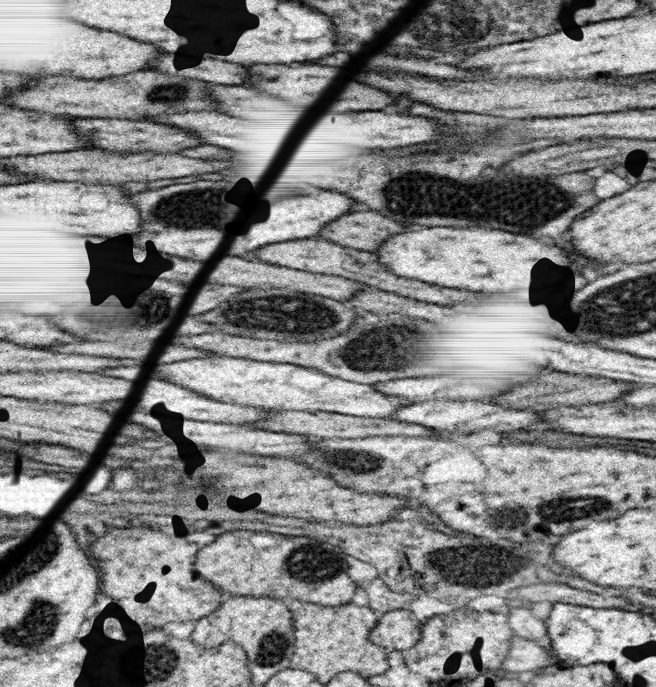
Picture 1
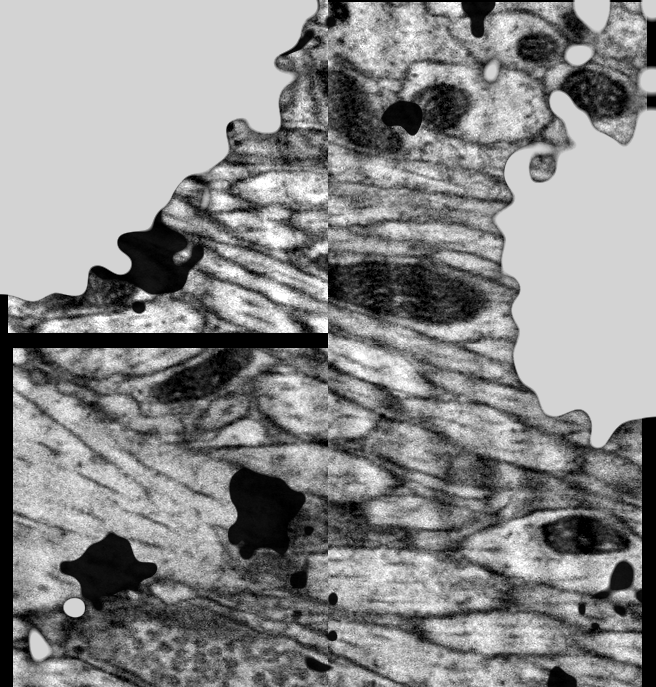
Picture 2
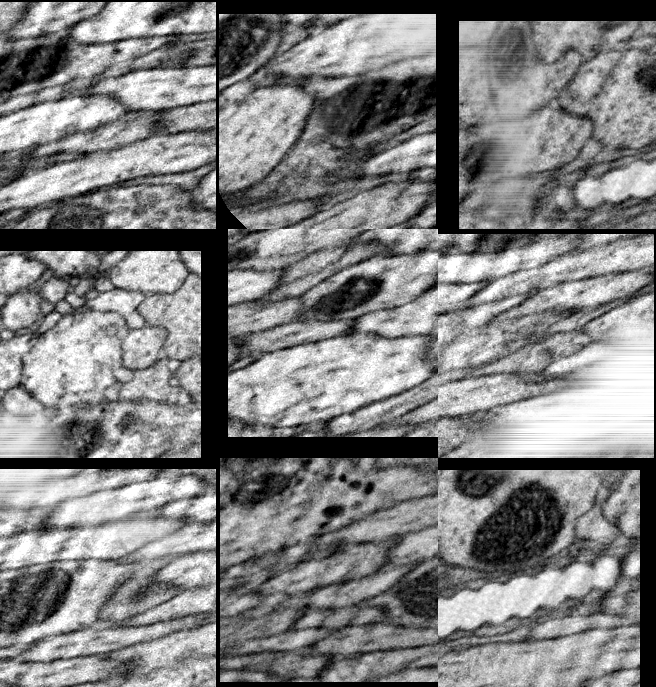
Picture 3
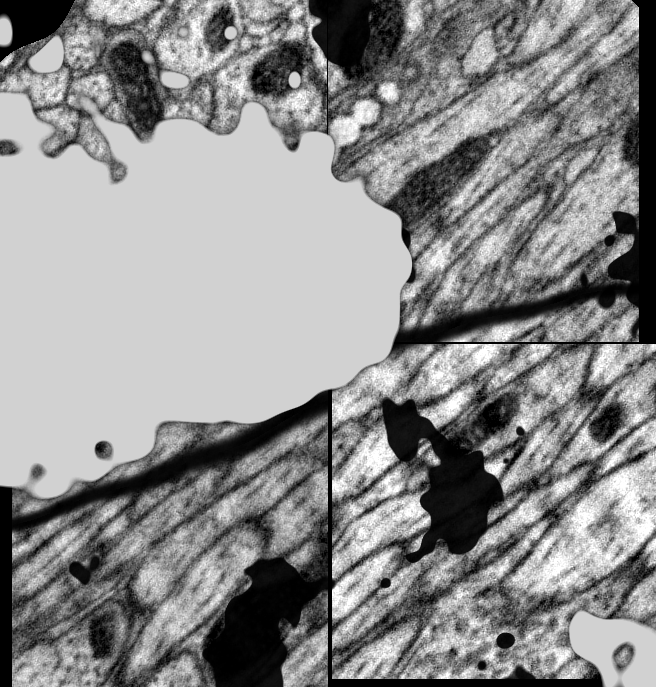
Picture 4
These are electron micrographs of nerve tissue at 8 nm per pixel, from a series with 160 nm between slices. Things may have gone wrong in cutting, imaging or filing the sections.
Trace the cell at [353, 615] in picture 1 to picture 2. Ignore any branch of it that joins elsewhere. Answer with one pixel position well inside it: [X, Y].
[379, 39]

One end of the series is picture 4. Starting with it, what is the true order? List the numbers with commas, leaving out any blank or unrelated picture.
4, 3, 1, 2

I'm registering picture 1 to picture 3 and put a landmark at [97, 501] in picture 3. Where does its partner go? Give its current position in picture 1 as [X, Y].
[296, 413]

